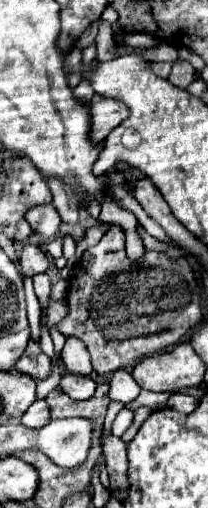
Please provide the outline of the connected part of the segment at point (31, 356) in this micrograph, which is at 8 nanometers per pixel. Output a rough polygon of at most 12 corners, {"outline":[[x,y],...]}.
{"outline":[[30,341],[16,369],[34,379],[48,379],[52,359]]}

